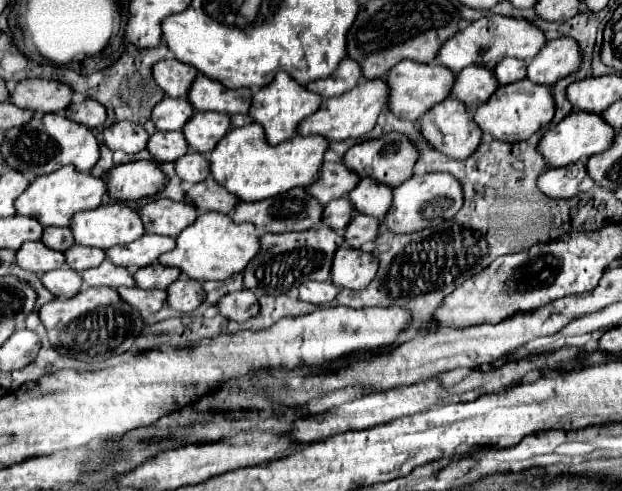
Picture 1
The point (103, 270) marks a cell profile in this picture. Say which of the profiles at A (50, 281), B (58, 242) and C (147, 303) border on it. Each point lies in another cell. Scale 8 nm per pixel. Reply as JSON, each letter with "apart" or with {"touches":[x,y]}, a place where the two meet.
{"A":{"touches":[82,279]},"B":"apart","C":{"touches":[126,286]}}

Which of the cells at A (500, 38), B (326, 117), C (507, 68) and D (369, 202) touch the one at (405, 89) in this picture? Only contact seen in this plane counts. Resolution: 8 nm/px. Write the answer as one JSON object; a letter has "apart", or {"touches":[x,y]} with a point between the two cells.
{"A":{"touches":[446,66]},"B":{"touches":[389,93]},"C":"apart","D":"apart"}

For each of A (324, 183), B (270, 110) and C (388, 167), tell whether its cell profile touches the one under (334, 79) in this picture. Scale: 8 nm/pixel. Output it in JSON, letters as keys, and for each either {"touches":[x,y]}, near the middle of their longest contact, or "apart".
{"A":"apart","B":{"touches":[314,92]},"C":"apart"}

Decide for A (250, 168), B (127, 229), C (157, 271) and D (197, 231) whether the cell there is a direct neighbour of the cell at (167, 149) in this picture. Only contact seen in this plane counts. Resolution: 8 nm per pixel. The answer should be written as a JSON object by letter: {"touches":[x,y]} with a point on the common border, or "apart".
{"A":"apart","B":"apart","C":"apart","D":"apart"}

